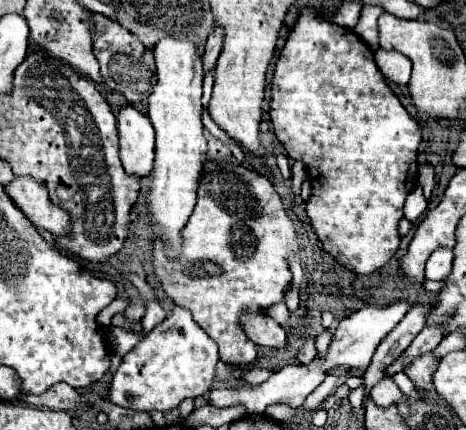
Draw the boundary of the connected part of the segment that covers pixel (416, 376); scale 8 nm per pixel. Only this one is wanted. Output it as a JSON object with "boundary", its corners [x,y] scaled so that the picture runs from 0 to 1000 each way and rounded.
{"boundary":[[[918,816],[918,821],[910,821],[910,826],[901,826],[901,830],[884,835],[884,840],[876,840],[876,844],[867,849],[867,867],[871,867],[876,881],[888,891],[893,905],[923,909],[927,895],[931,895],[927,877],[931,877],[931,867],[936,867],[936,858],[940,858],[940,844],[944,844],[944,840],[940,840],[936,821],[931,821],[931,816]]]}

